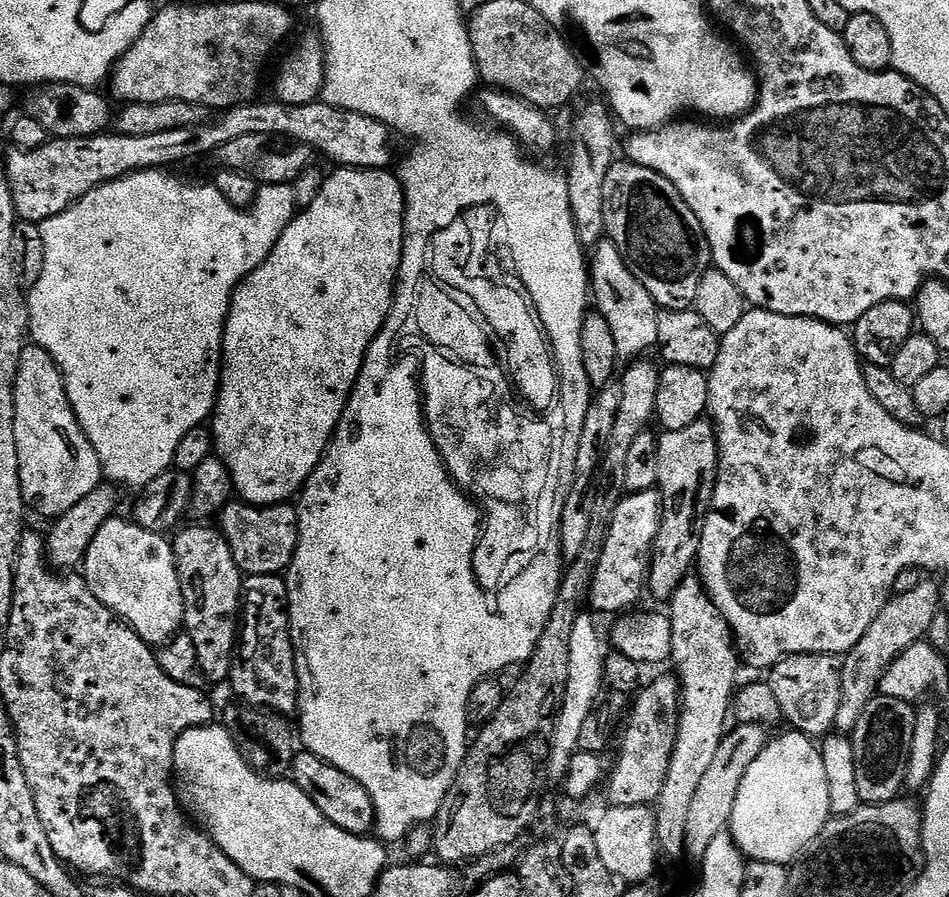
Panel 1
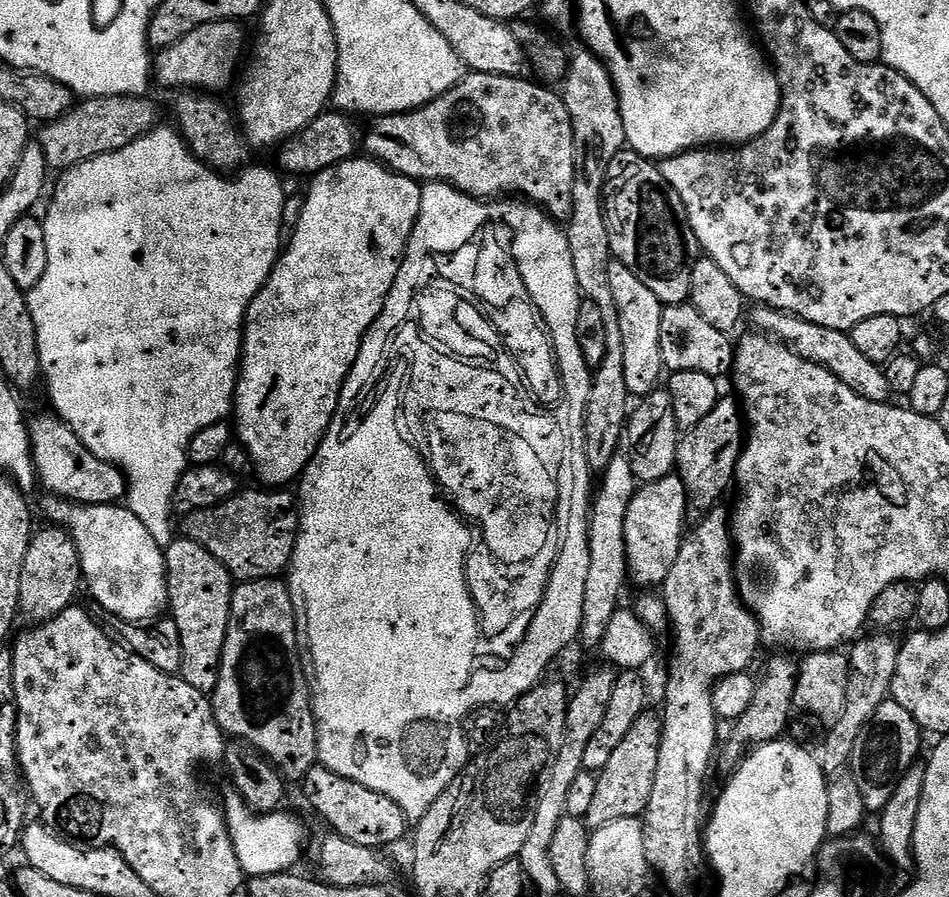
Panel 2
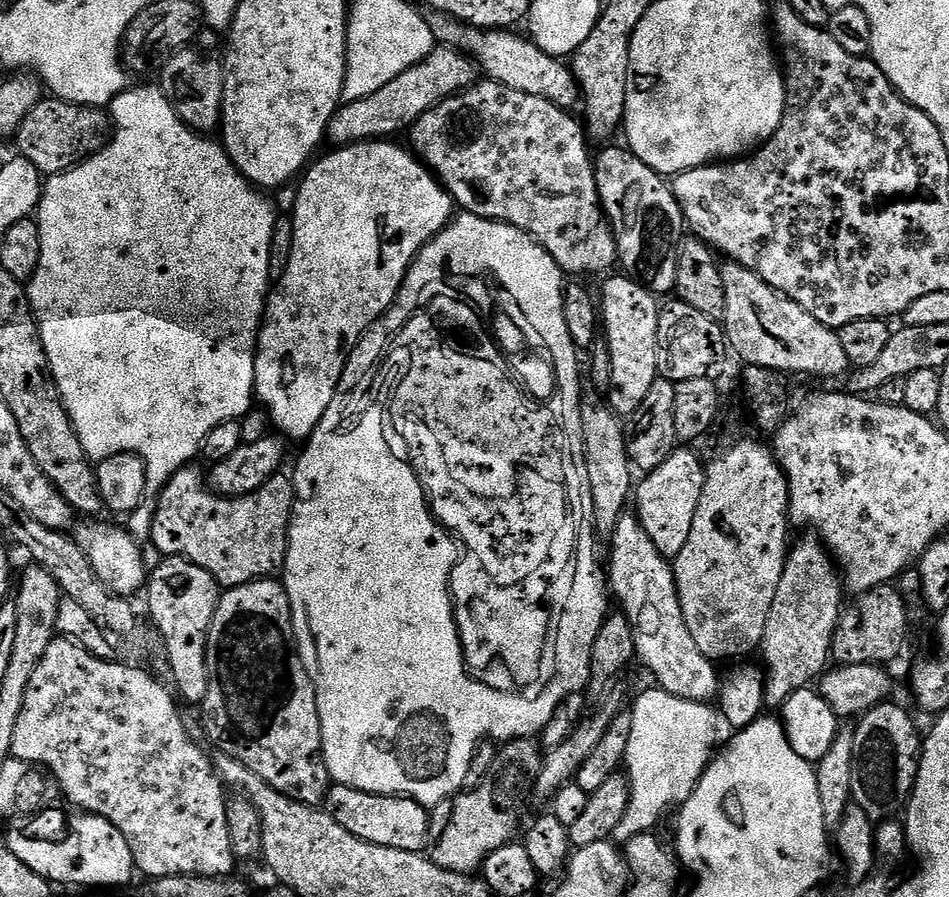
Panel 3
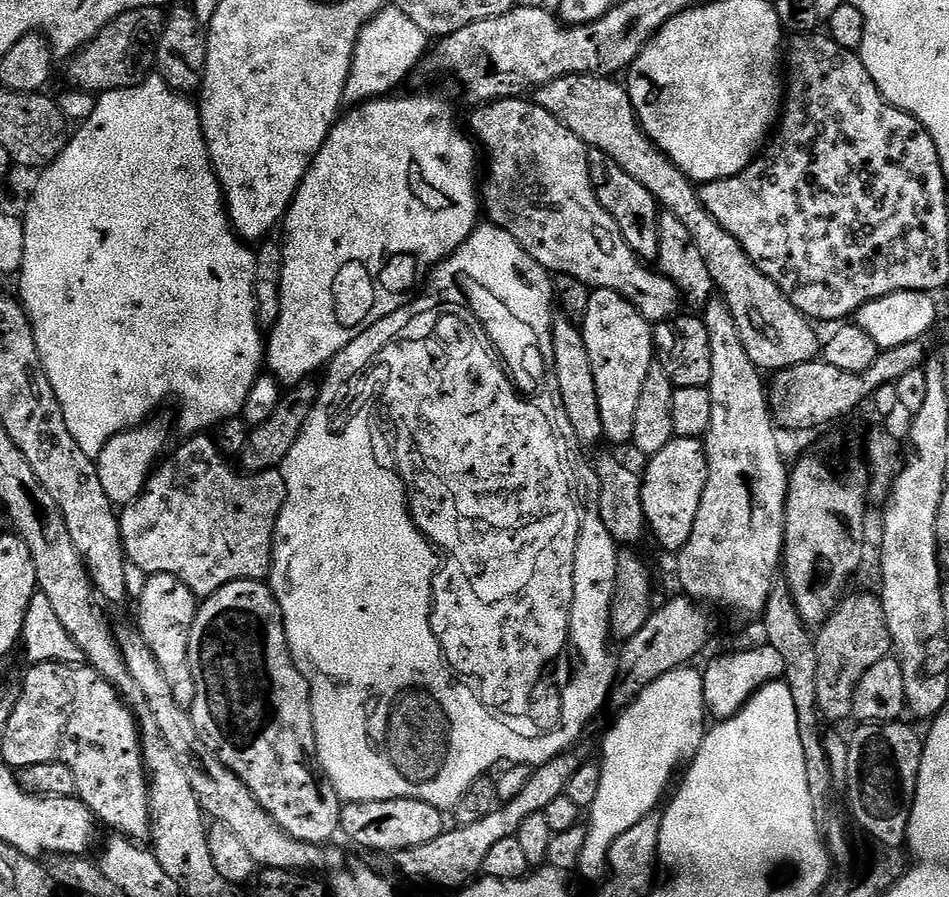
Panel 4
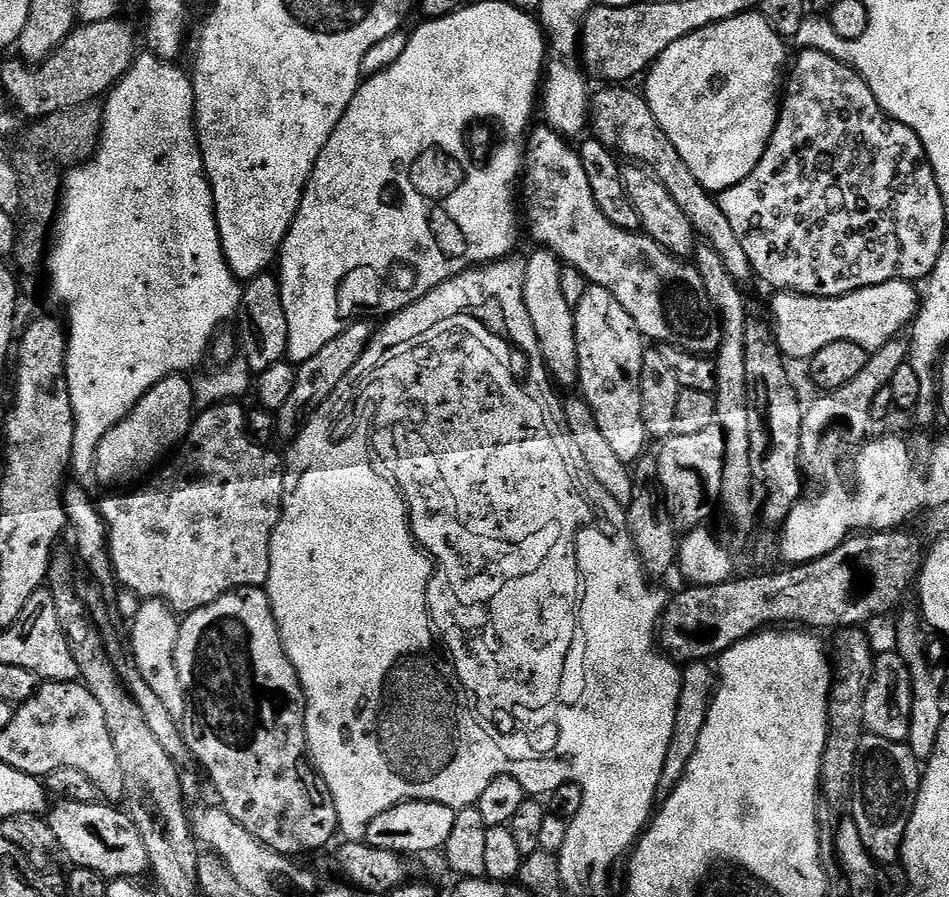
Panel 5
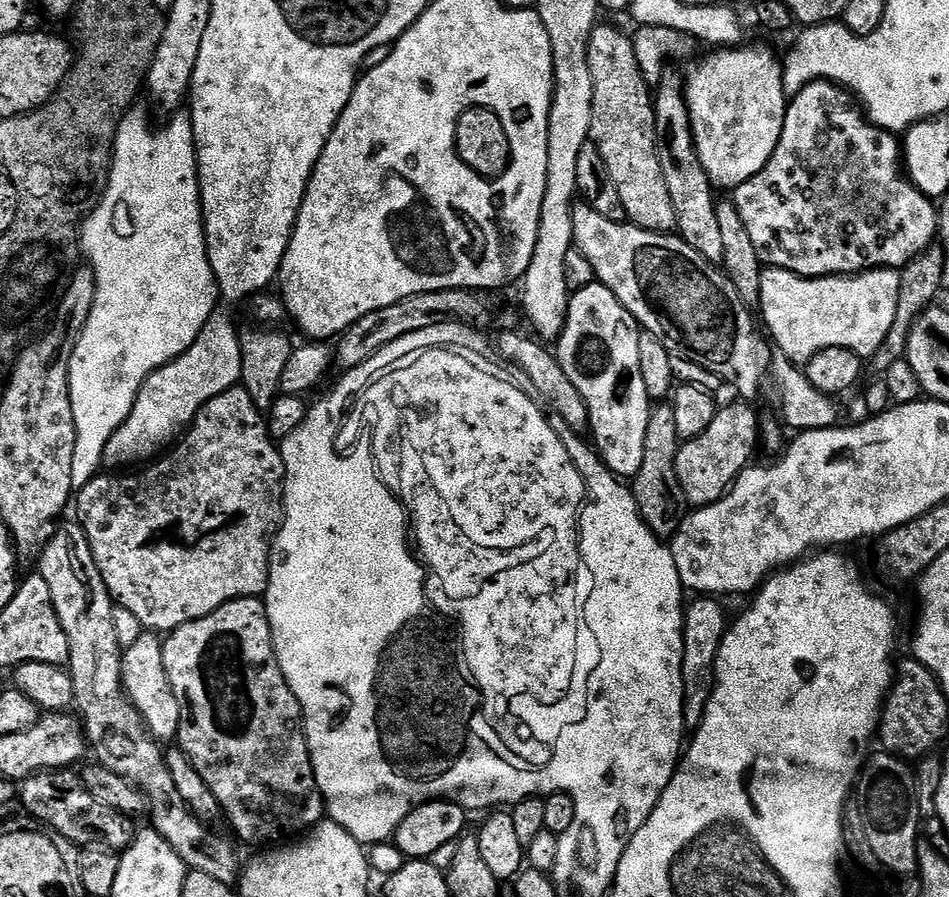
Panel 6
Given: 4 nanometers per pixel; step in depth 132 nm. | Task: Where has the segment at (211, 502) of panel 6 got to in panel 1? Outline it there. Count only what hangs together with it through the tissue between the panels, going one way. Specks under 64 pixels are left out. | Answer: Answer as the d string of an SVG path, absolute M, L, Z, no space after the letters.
M233 502L220 513L218 528L228 539L241 572L248 576L274 576L287 573L292 565L300 541L300 513L288 502L263 506Z

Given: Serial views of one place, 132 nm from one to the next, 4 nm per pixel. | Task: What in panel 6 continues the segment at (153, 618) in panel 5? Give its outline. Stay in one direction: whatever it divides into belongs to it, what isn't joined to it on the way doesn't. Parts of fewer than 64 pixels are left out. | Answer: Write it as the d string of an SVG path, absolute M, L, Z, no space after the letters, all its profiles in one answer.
M144 630L133 645L123 649L122 682L125 696L140 711L140 717L143 718L149 733L160 742L175 741L180 735L180 703L178 698L174 698L170 678L166 678L164 646L157 633Z

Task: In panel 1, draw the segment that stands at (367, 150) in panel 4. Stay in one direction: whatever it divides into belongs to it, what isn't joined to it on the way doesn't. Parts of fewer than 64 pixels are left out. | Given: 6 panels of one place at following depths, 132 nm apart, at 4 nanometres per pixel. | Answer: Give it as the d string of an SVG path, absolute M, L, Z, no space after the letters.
M341 168L329 175L324 181L322 190L308 208L303 209L286 226L282 238L274 246L274 250L253 272L248 273L236 287L232 295L232 305L224 327L224 355L220 365L220 393L216 396L216 411L210 420L210 431L214 441L215 455L220 457L232 475L232 487L235 495L245 504L263 506L266 504L282 504L299 497L308 479L320 465L344 409L348 407L348 399L356 390L356 379L364 371L366 358L374 338L384 329L384 323L392 309L392 301L396 299L396 281L400 274L400 263L404 249L404 188L400 185L399 175L383 168Z

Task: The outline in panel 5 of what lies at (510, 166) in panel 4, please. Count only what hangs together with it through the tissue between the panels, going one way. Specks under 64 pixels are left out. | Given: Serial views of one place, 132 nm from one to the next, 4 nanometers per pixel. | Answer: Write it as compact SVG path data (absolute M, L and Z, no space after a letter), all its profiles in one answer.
M547 126L539 127L533 127L526 137L522 165L522 220L528 223L529 234L540 243L537 245L555 254L567 267L581 272L589 285L597 284L610 290L610 294L622 302L622 310L634 318L645 341L657 345L672 344L675 348L685 348L687 352L699 356L711 357L715 354L722 342L720 317L712 306L710 294L706 294L702 274L698 274L695 263L672 255L639 231L627 232L614 226L614 222L610 222L610 218L598 210L598 202L594 202L594 193L586 179L579 151L573 145L571 148L568 145L571 143L559 132Z

